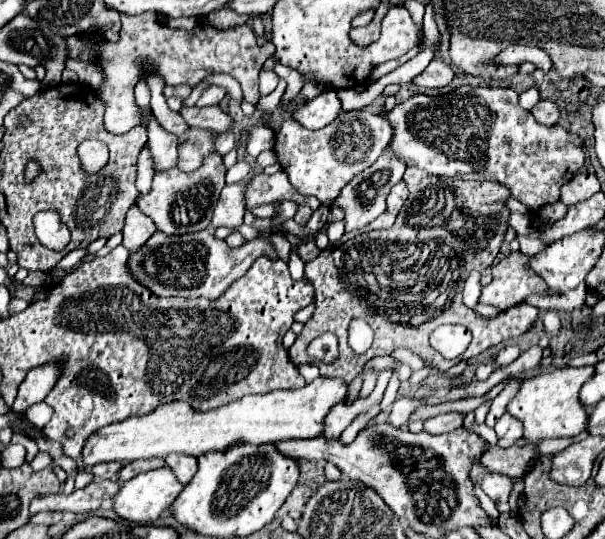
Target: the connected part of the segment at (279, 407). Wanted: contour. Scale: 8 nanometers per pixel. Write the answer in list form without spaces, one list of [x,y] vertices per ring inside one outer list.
[[[316,378],[304,388],[298,390],[278,390],[268,392],[262,396],[244,396],[228,406],[210,410],[210,412],[196,412],[188,402],[168,402],[156,408],[152,414],[146,416],[134,416],[118,424],[110,424],[100,428],[96,434],[92,434],[82,448],[84,468],[92,468],[100,462],[120,460],[120,462],[132,462],[140,458],[166,458],[172,452],[182,452],[190,456],[202,456],[206,452],[220,452],[234,444],[266,444],[276,442],[284,438],[316,438],[324,432],[324,418],[336,404],[344,404],[348,396],[348,384],[342,378]]]

